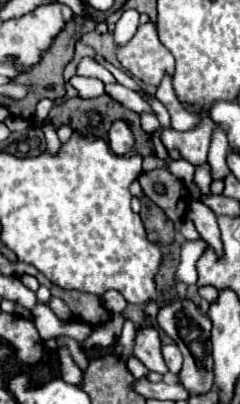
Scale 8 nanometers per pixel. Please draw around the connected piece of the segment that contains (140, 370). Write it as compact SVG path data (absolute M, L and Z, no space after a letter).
M130 355L130 357L126 359L126 367L128 367L128 371L130 371L134 377L144 377L144 375L148 373L148 369L142 365L142 361L136 359L134 355Z

